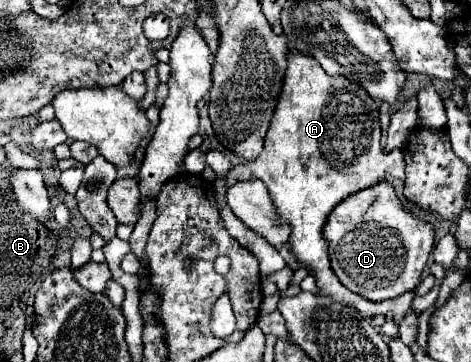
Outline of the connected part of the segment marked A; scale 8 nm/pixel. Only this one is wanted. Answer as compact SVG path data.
M290 52L284 84L266 132L262 156L230 168L224 176L224 186L229 188L236 182L254 178L262 180L270 190L280 218L288 220L292 226L290 246L294 258L312 270L320 294L326 294L366 316L386 314L392 310L394 320L400 320L400 316L410 310L414 292L406 292L396 300L384 302L368 302L352 294L340 284L340 280L336 280L328 260L328 246L322 238L322 226L342 198L364 190L386 176L404 180L404 158L398 156L398 152L382 152L376 102L360 84L346 76L328 76L322 66L316 64L314 56Z

